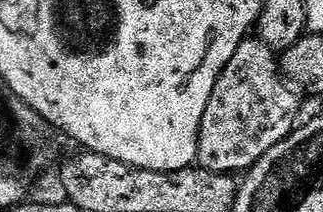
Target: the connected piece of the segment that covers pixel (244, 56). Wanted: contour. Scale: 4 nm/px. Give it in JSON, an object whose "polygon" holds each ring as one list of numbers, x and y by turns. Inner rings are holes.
{"polygon":[[245,39,238,51,234,51,230,63,226,63,222,75,218,75,218,83,214,83,210,103,206,103,206,115,202,115,196,152,199,168,209,169,211,173,240,175,258,164,262,155,270,151,270,147,282,143,282,139,286,139,297,129,301,120,299,96,301,94,280,72,277,50,271,49,265,41]]}

